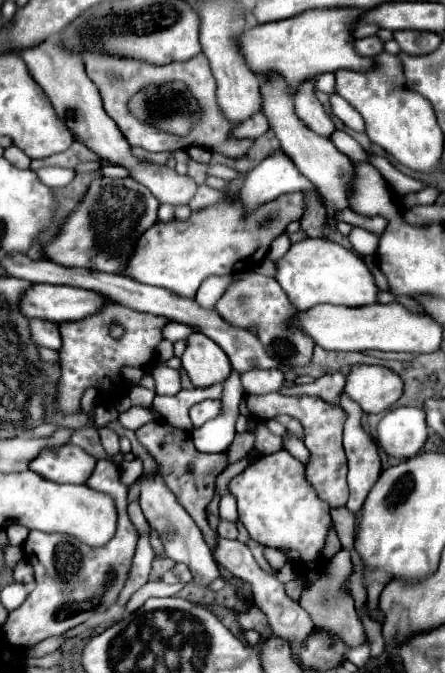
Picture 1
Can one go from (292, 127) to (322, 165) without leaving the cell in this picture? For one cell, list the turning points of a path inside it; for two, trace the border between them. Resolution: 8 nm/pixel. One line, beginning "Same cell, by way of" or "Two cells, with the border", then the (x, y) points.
Same cell, by way of (308, 147)

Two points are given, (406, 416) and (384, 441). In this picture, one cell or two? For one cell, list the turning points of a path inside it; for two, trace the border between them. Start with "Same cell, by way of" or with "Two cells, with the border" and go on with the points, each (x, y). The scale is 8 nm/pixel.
Same cell, by way of (390, 427)

